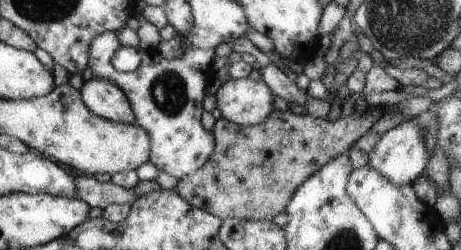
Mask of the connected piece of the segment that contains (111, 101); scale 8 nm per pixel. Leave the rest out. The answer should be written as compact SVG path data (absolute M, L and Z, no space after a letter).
M93 77L85 81L79 91L84 105L98 117L114 121L114 123L126 123L126 125L138 125L134 111L126 98L126 95L108 79Z

